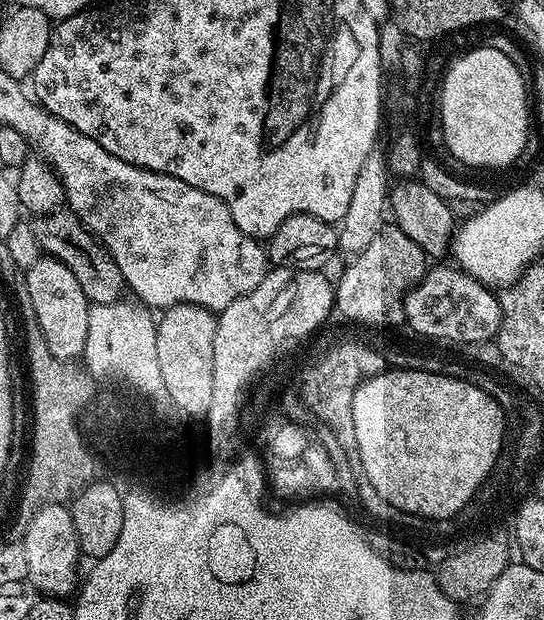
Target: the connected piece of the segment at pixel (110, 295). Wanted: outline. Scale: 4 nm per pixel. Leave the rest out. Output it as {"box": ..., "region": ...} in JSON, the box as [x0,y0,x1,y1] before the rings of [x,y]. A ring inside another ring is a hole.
{"box":[31,209,127,304],"region":[[[68,209],[52,211],[49,215],[38,215],[31,223],[35,233],[35,241],[39,241],[42,252],[50,259],[63,261],[67,269],[71,269],[75,281],[83,285],[83,293],[90,304],[115,303],[126,294],[127,288],[123,273],[119,273],[119,265],[111,257],[111,253],[83,225],[83,221]]]}

